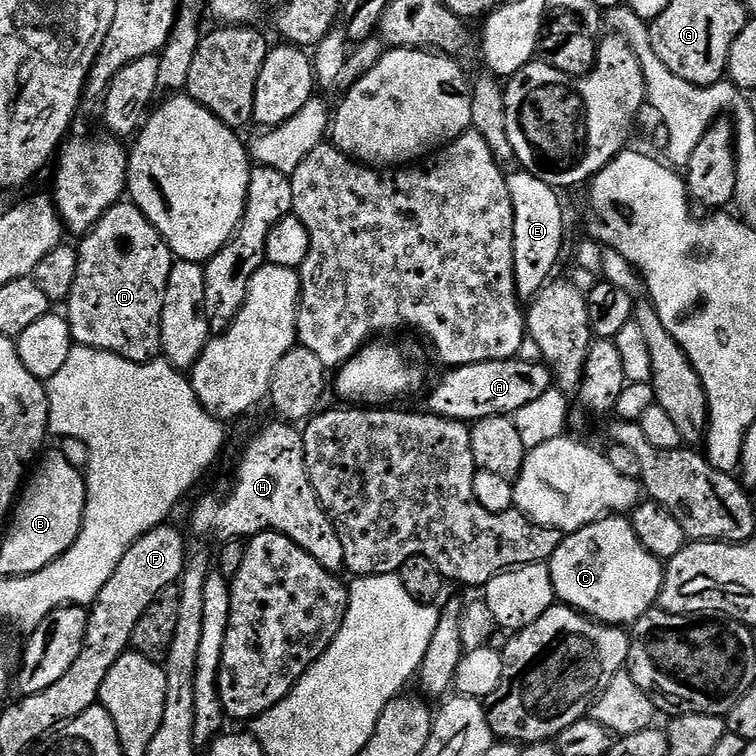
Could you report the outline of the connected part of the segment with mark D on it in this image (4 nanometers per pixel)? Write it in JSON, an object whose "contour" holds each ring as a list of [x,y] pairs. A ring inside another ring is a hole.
{"contour":[[[136,204],[110,206],[78,244],[78,274],[74,274],[74,290],[66,301],[73,341],[81,348],[97,348],[135,364],[157,359],[161,355],[162,306],[173,263],[170,246]]]}

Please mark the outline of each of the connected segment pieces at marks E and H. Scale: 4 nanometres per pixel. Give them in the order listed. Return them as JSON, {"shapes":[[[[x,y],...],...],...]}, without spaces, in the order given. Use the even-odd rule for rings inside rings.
{"shapes":[[[[515,171],[507,173],[508,189],[514,206],[514,278],[521,301],[531,302],[543,290],[544,285],[553,279],[552,271],[560,260],[560,251],[564,248],[564,208],[560,205],[561,193],[557,189],[539,180],[532,172]]],[[[287,422],[268,424],[244,448],[241,464],[236,468],[236,485],[232,493],[225,498],[224,504],[208,496],[192,512],[192,528],[200,536],[217,536],[220,542],[235,541],[237,538],[251,538],[260,532],[281,532],[289,536],[298,547],[306,550],[328,572],[339,573],[344,568],[342,542],[336,533],[336,527],[328,520],[328,515],[320,505],[320,499],[310,486],[308,471],[304,465],[304,437],[299,427]]]]}

